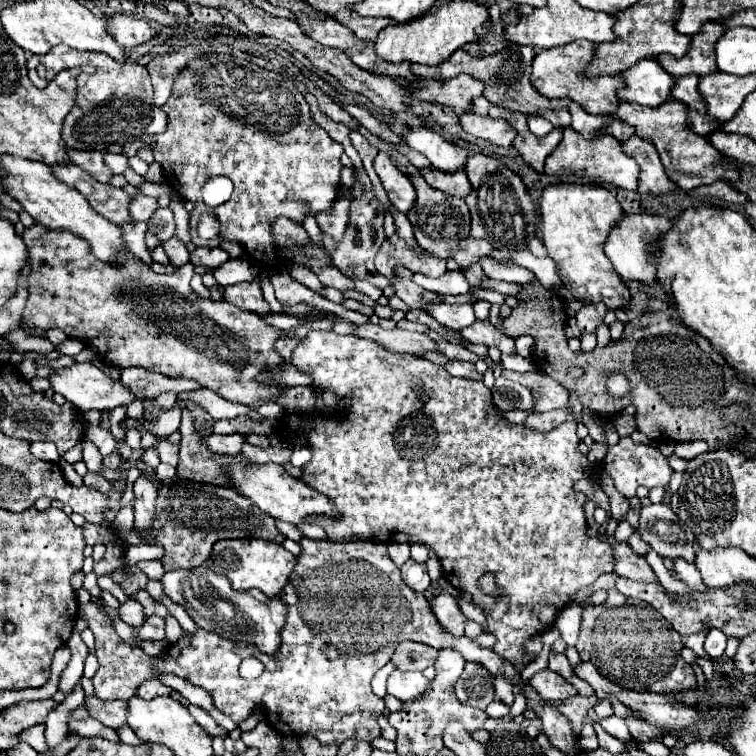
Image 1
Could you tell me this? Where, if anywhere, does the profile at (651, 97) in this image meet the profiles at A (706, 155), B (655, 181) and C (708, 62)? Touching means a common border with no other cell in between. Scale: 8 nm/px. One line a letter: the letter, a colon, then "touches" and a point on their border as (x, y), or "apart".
A: touches (646, 105)
B: apart
C: touches (663, 68)

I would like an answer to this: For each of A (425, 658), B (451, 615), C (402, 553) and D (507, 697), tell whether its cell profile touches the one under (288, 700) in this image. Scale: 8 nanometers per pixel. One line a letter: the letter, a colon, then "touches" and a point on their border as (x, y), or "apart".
A: touches (413, 641)
B: touches (440, 623)
C: touches (391, 558)
D: touches (504, 676)

